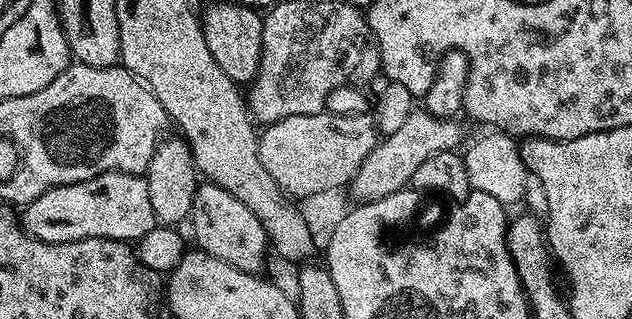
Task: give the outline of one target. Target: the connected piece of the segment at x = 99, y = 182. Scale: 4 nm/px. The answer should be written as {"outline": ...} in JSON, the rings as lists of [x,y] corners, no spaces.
{"outline":[[[108,171],[78,183],[64,183],[61,187],[51,187],[35,201],[24,204],[19,222],[28,235],[36,235],[44,243],[70,243],[84,239],[124,239],[136,241],[153,227],[158,226],[155,209],[151,209],[151,189],[147,189],[145,175],[132,175],[122,171]]]}

